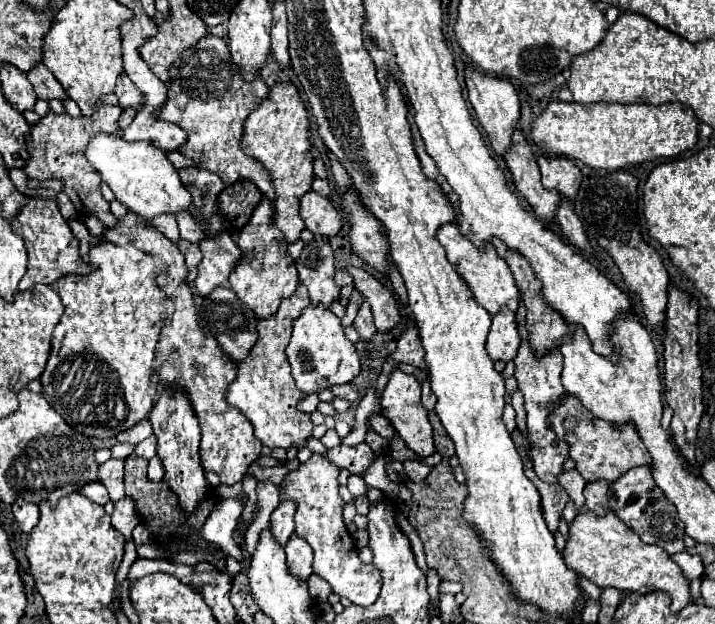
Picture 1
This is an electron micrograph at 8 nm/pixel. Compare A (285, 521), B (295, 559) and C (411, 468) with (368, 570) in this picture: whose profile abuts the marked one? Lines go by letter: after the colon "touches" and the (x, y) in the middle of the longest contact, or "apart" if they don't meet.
A: touches (294, 511)
B: touches (310, 548)
C: apart

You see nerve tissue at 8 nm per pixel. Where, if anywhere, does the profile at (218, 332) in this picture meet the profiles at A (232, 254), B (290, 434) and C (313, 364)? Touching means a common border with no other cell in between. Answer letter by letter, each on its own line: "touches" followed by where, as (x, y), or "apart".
A: touches (211, 292)
B: touches (254, 343)
C: apart

